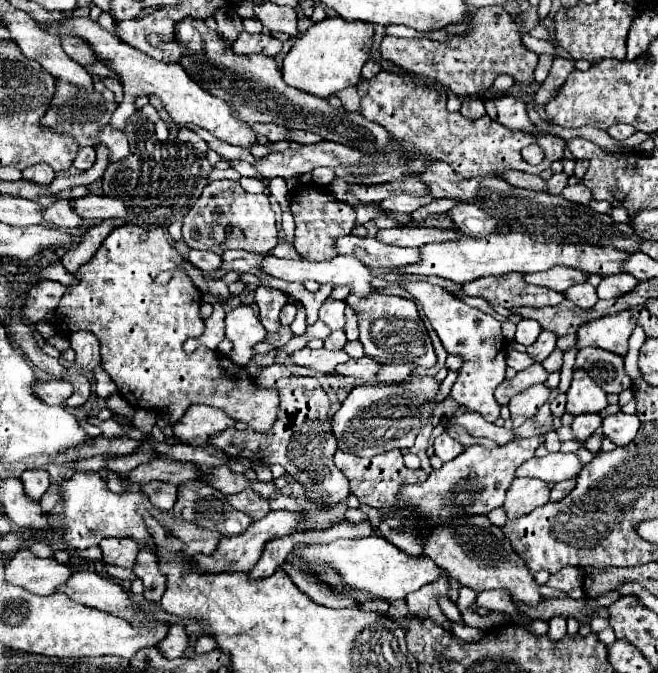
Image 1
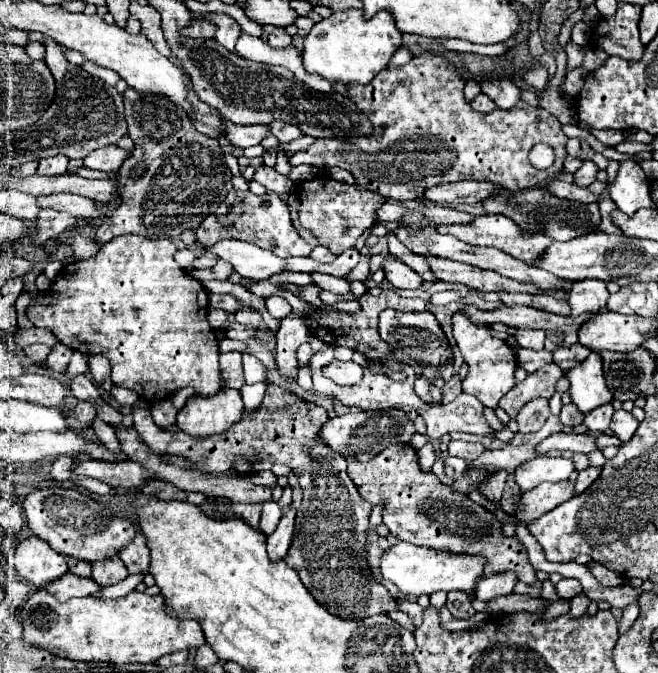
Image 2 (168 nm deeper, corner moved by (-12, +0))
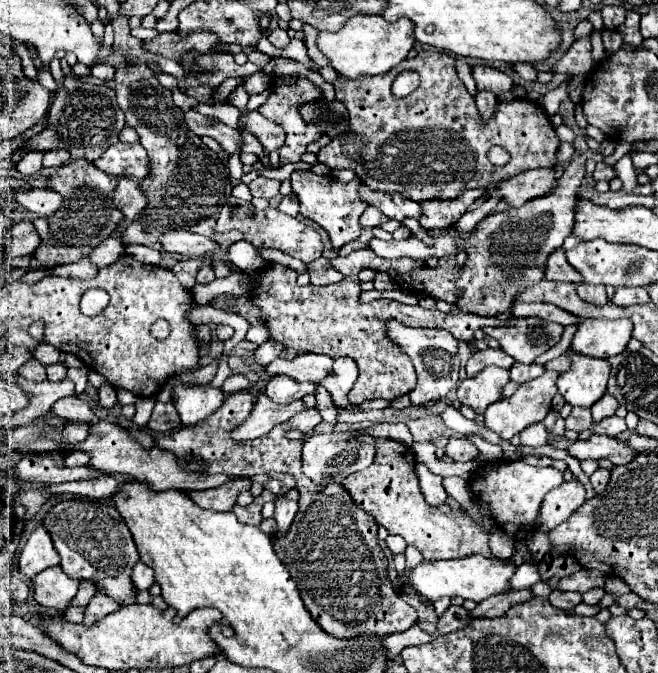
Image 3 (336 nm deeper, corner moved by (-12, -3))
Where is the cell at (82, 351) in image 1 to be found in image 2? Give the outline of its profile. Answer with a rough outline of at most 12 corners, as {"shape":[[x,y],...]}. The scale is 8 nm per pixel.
{"shape":[[90,355],[88,365],[94,383],[104,391],[110,381],[110,365],[106,357]]}

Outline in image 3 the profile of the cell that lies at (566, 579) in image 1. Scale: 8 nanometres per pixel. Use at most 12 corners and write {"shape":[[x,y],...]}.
{"shape":[[552,590],[548,600],[560,610],[572,610],[582,594]]}

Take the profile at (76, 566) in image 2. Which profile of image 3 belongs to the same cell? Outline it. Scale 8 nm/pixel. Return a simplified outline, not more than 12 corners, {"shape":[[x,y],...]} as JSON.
{"shape":[[80,580],[72,604],[86,606],[96,592],[92,580]]}

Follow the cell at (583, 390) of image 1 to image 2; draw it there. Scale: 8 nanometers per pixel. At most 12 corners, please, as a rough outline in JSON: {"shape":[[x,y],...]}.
{"shape":[[592,351],[566,373],[582,413],[612,401],[602,357]]}

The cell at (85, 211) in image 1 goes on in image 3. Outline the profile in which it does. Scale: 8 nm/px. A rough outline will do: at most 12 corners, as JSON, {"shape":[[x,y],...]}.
{"shape":[[48,188],[18,192],[16,200],[48,218],[64,198]]}

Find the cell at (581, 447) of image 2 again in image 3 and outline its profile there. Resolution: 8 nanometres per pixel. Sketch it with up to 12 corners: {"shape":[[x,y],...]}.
{"shape":[[594,434],[572,442],[568,454],[578,460],[608,458],[628,464],[636,450],[622,440]]}

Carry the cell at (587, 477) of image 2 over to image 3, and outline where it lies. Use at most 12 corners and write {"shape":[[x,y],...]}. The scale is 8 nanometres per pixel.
{"shape":[[602,468],[590,476],[594,492],[604,490],[610,470]]}

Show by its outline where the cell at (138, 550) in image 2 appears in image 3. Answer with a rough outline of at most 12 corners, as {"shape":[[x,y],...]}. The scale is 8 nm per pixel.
{"shape":[[136,562],[132,582],[136,590],[148,590],[154,584],[152,568]]}

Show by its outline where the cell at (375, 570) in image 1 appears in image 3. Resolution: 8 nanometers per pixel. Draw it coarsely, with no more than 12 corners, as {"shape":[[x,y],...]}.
{"shape":[[480,554],[422,560],[400,574],[428,600],[482,602],[516,566]]}

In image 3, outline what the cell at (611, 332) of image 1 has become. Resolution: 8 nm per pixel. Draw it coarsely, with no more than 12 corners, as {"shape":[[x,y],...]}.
{"shape":[[586,318],[572,352],[610,358],[626,350],[632,322]]}

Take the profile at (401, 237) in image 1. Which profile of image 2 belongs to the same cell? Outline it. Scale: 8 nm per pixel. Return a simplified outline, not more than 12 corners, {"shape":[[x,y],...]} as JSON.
{"shape":[[504,215],[440,225],[468,245],[496,247],[532,265],[554,241]]}

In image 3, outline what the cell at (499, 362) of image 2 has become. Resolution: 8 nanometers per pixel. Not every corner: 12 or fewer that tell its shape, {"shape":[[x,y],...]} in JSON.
{"shape":[[486,366],[458,386],[458,400],[478,414],[502,398],[510,370]]}

